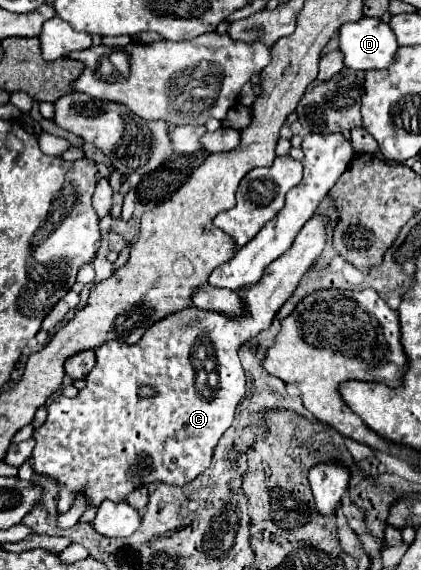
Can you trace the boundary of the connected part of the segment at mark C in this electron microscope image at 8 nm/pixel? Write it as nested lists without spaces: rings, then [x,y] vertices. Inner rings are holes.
[[[311,217],[297,233],[293,245],[265,267],[261,283],[239,291],[245,303],[245,315],[241,315],[241,319],[229,319],[225,315],[217,315],[217,311],[201,311],[199,307],[189,305],[153,323],[153,327],[149,327],[141,337],[141,343],[103,343],[97,347],[97,365],[85,377],[85,389],[81,389],[73,399],[63,395],[55,397],[49,403],[45,423],[33,433],[37,445],[31,455],[31,467],[35,473],[57,481],[59,513],[67,513],[71,509],[79,491],[85,491],[87,507],[99,507],[105,499],[117,503],[125,501],[131,491],[143,485],[185,485],[209,467],[219,437],[233,423],[235,407],[245,397],[245,373],[241,369],[237,349],[273,323],[279,307],[289,299],[303,273],[321,255],[325,247],[325,223],[325,217]],[[141,387],[151,387],[155,395],[141,397]]]

